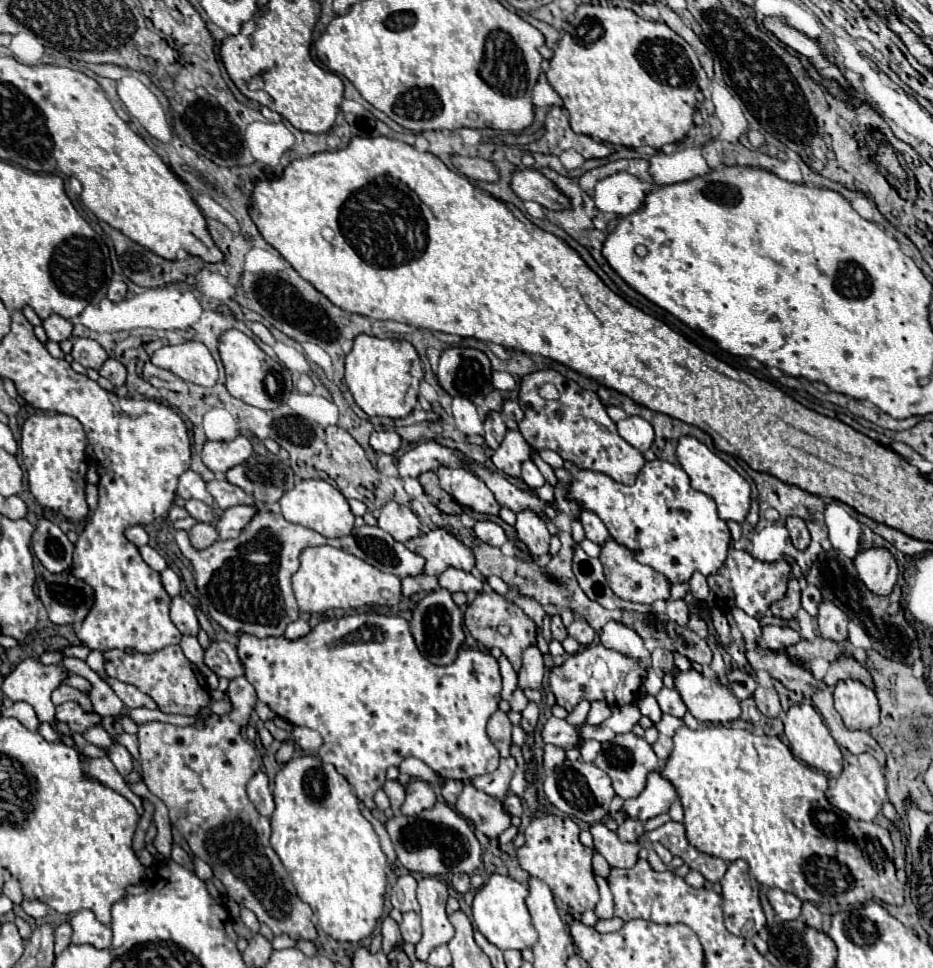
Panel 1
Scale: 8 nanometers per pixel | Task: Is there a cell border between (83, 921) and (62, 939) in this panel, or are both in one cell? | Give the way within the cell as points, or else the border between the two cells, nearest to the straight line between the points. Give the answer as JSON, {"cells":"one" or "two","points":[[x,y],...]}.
{"cells":"two","points":[[68,919],[69,923],[72,925],[73,928],[71,943]]}

